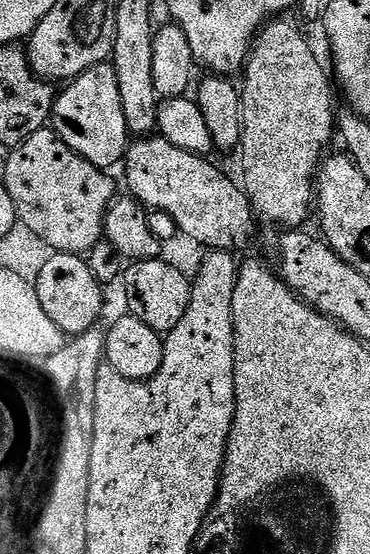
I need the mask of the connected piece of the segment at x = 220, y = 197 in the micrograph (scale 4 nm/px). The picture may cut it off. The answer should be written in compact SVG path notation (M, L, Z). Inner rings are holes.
M140 137L129 142L122 168L128 174L131 198L137 199L145 208L170 213L177 232L201 243L204 249L232 253L237 250L235 247L244 247L251 241L258 216L241 184L227 179L212 161L178 149L159 137Z

